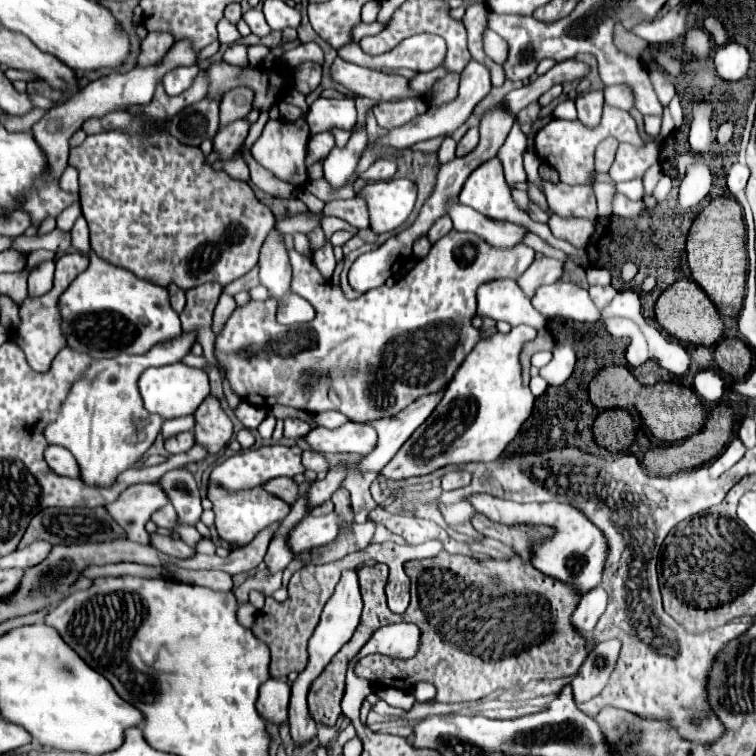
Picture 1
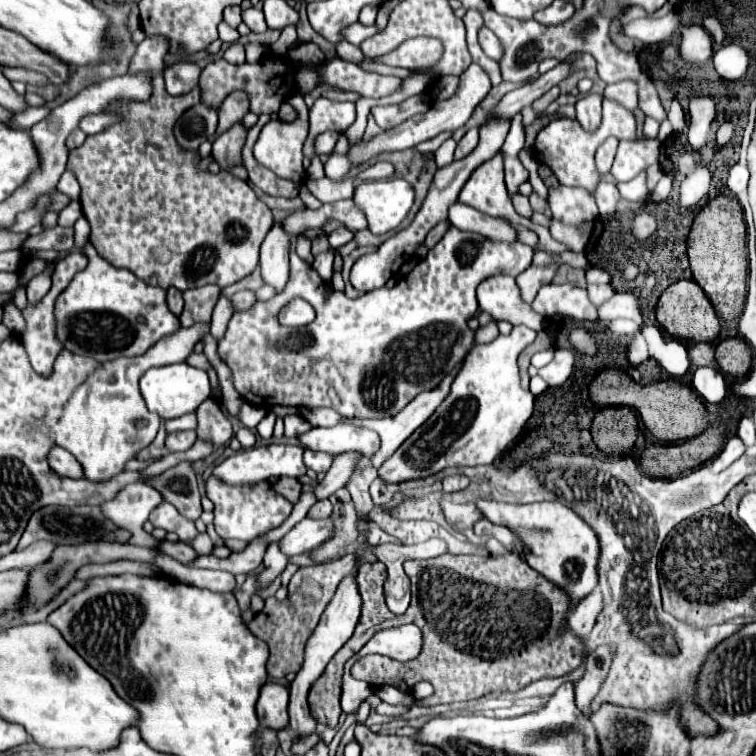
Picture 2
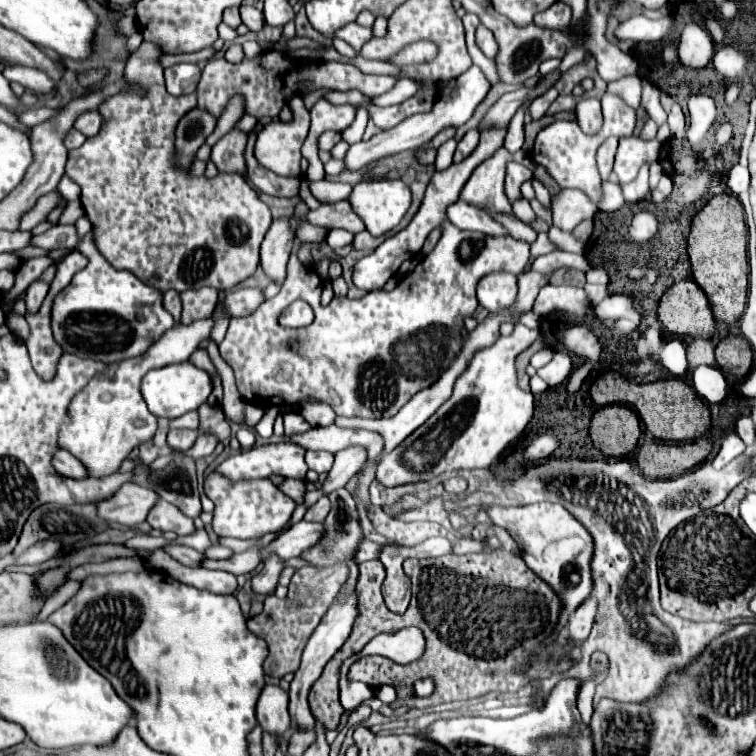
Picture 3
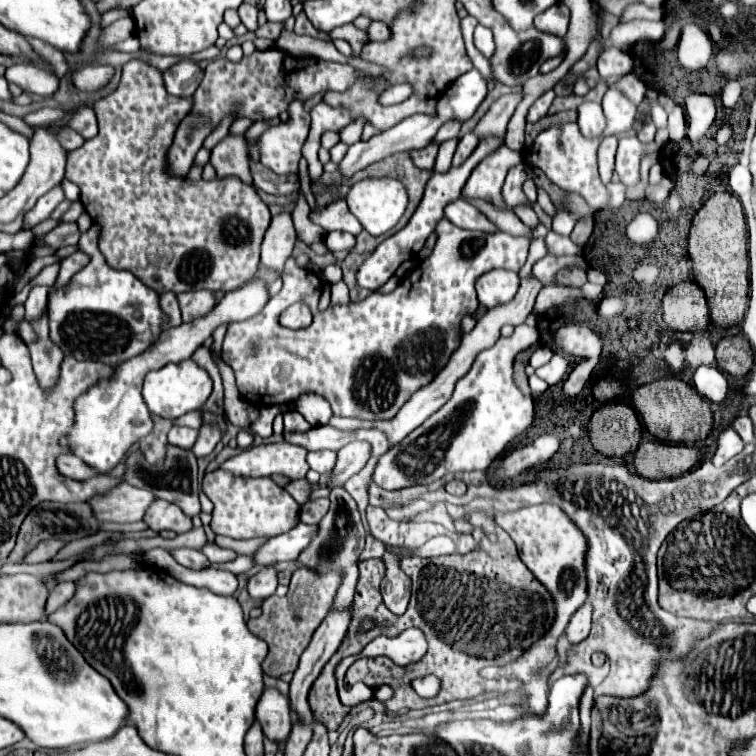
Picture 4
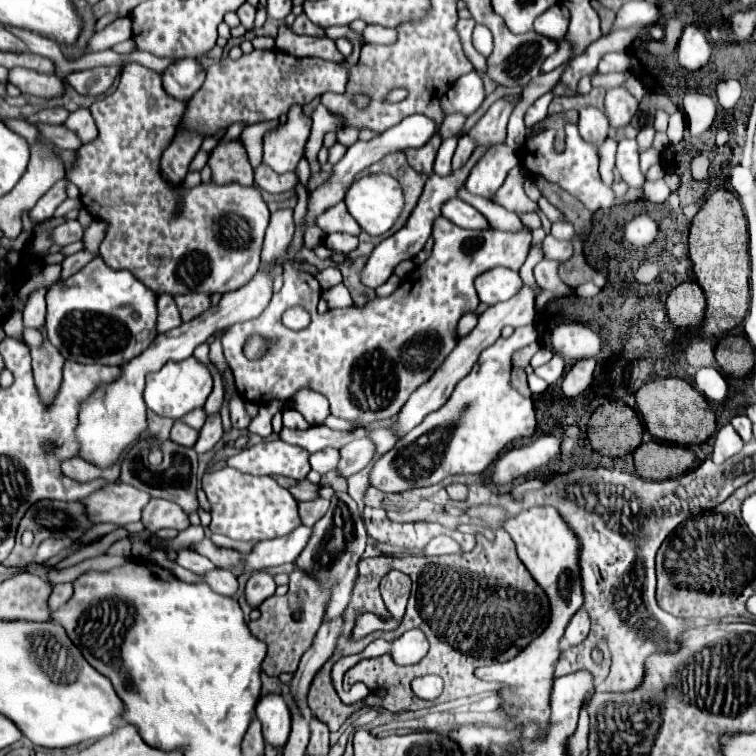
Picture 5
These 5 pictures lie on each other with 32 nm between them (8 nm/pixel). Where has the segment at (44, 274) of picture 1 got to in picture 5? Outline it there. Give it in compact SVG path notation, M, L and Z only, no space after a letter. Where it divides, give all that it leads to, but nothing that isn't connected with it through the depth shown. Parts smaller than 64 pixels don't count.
M36 288L24 306L24 324L30 328L40 328L46 314L46 292L48 288Z

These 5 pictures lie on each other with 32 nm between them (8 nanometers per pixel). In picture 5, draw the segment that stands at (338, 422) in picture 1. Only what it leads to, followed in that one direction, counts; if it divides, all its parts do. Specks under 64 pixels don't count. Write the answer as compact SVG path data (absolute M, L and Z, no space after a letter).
M300 390L292 400L290 400L290 406L294 410L298 410L308 424L316 426L316 424L322 424L328 416L330 416L330 406L328 406L328 400L314 392L314 390Z

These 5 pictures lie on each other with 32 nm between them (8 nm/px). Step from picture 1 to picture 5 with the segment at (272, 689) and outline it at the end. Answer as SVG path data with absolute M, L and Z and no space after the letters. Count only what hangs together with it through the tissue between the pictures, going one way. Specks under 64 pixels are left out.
M268 692L256 706L256 718L262 722L264 740L276 748L282 748L288 740L292 720L286 700L276 692Z

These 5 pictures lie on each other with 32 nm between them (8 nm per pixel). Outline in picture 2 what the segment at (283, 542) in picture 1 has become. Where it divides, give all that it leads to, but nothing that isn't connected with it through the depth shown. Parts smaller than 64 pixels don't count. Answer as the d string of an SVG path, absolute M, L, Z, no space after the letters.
M272 542L268 546L268 550L266 550L266 556L264 556L264 566L266 568L264 568L262 576L260 576L260 584L262 586L270 584L286 568L286 564L288 564L288 556L280 550L278 542Z

